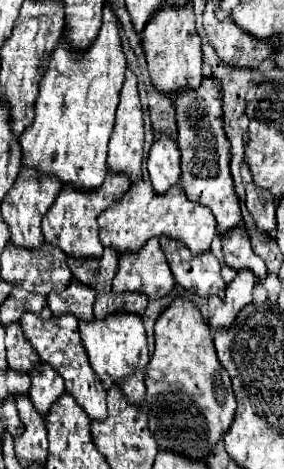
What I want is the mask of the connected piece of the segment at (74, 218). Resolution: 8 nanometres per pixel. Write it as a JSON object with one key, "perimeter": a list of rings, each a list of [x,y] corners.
{"perimeter":[[[106,174],[104,184],[96,192],[88,192],[88,194],[84,190],[76,190],[72,186],[64,186],[60,190],[54,206],[50,208],[50,212],[42,220],[44,240],[48,244],[52,244],[52,246],[58,246],[66,256],[100,258],[104,248],[98,242],[98,222],[96,220],[118,198],[122,198],[122,194],[126,194],[128,188],[130,188],[130,180],[126,178],[126,174]]]}

